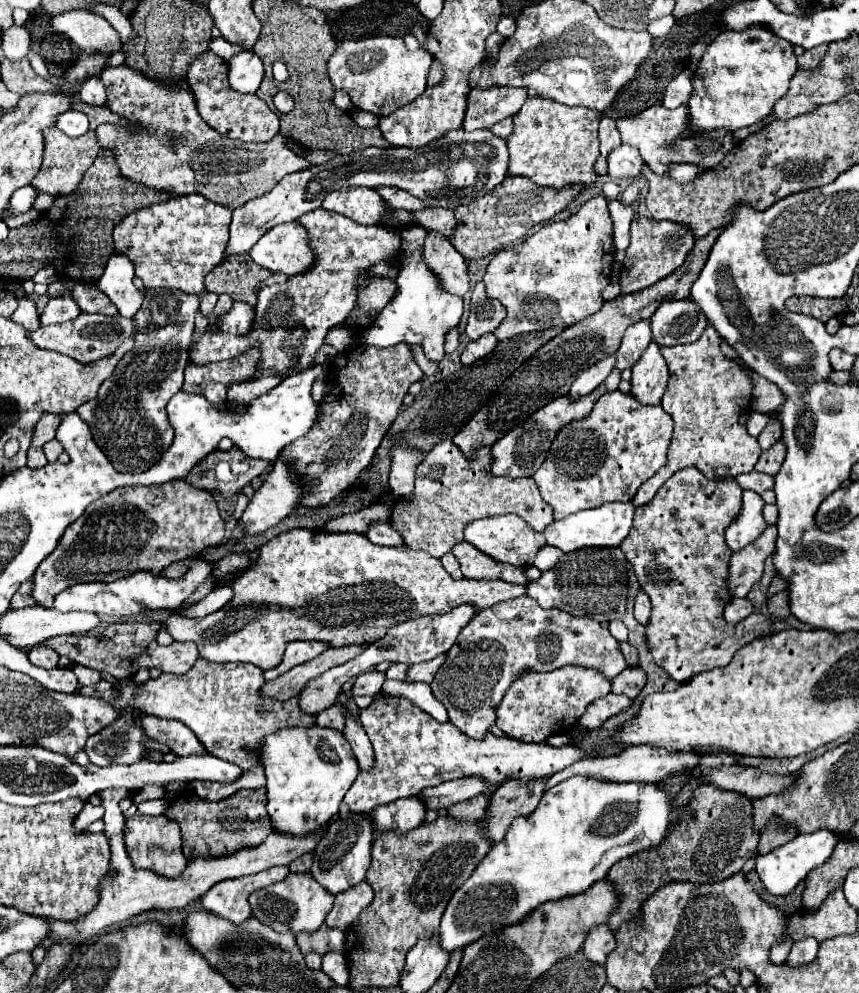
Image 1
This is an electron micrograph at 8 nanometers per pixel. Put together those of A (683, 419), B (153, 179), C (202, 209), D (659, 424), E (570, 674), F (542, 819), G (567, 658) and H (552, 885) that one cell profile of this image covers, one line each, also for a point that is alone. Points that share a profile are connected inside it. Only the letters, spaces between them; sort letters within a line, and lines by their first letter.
A
B
C
D
E
F H
G

